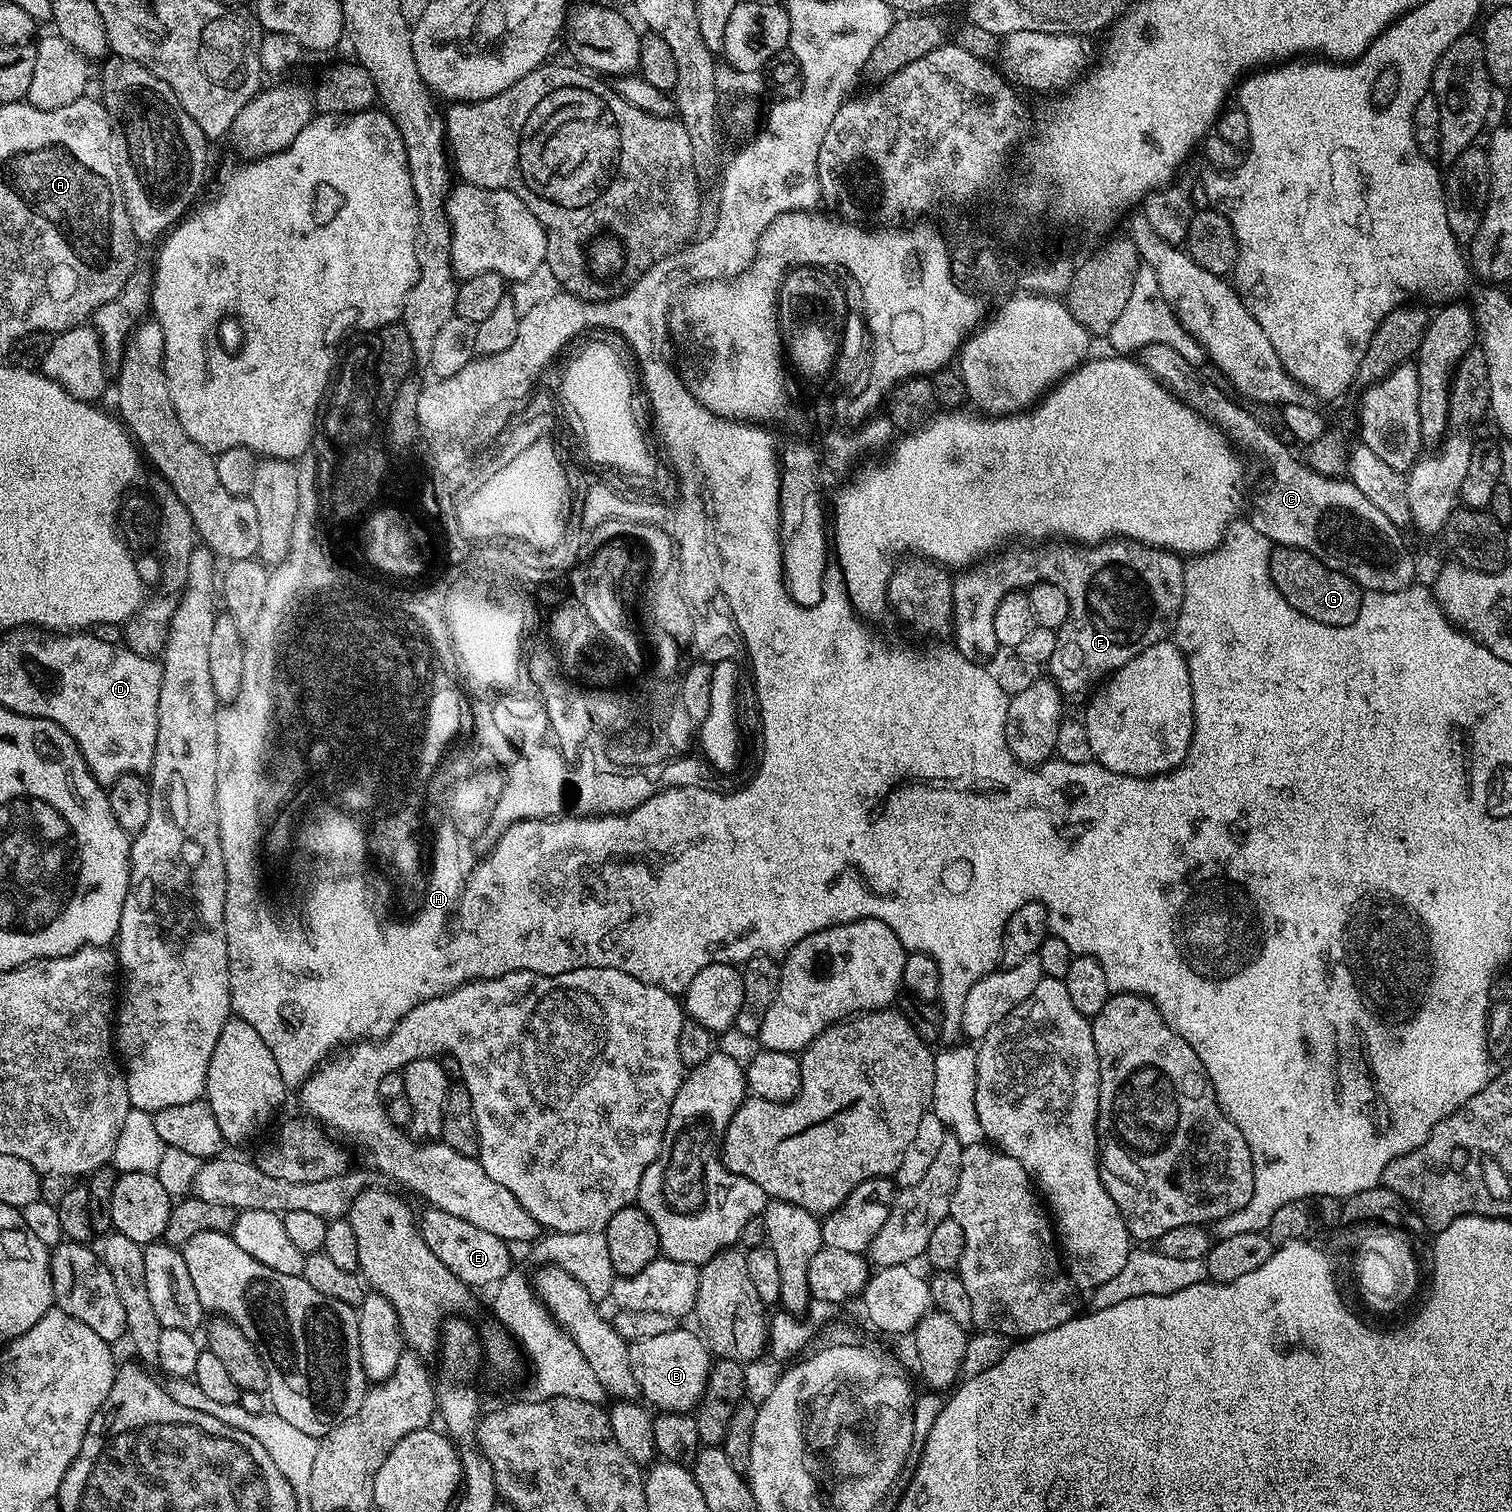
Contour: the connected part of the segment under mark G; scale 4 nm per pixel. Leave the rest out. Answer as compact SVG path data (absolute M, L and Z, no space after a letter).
M1273 547L1270 560L1272 580L1292 606L1323 624L1353 624L1364 601L1362 589L1349 576L1326 566L1301 548Z

